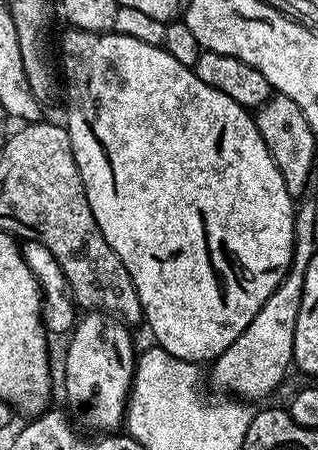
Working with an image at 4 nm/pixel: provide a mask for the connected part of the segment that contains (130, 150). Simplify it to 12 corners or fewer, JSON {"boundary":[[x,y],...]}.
{"boundary":[[59,35],[90,212],[155,345],[211,363],[292,263],[256,119]]}

